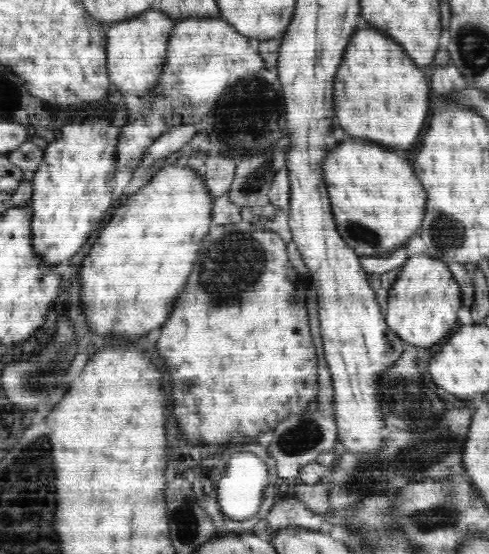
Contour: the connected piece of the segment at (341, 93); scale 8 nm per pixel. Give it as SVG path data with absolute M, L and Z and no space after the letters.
M366 25L350 37L350 46L346 48L346 56L338 68L338 76L334 78L334 108L338 126L342 126L350 138L376 142L400 153L408 151L416 142L416 136L430 114L428 106L433 99L424 72L410 60L410 56L406 56L406 52L402 52L402 48L398 48L398 44L394 44L394 40Z

